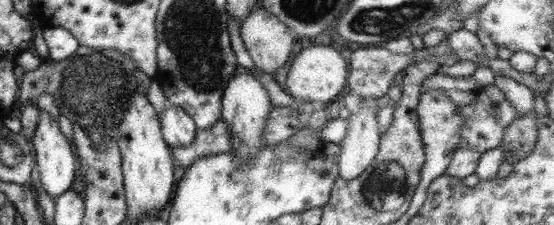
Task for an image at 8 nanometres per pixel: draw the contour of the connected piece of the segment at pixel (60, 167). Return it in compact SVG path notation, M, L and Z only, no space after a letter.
M38 109L38 124L32 138L32 156L38 166L40 189L55 201L74 180L74 154L62 136L56 119Z

